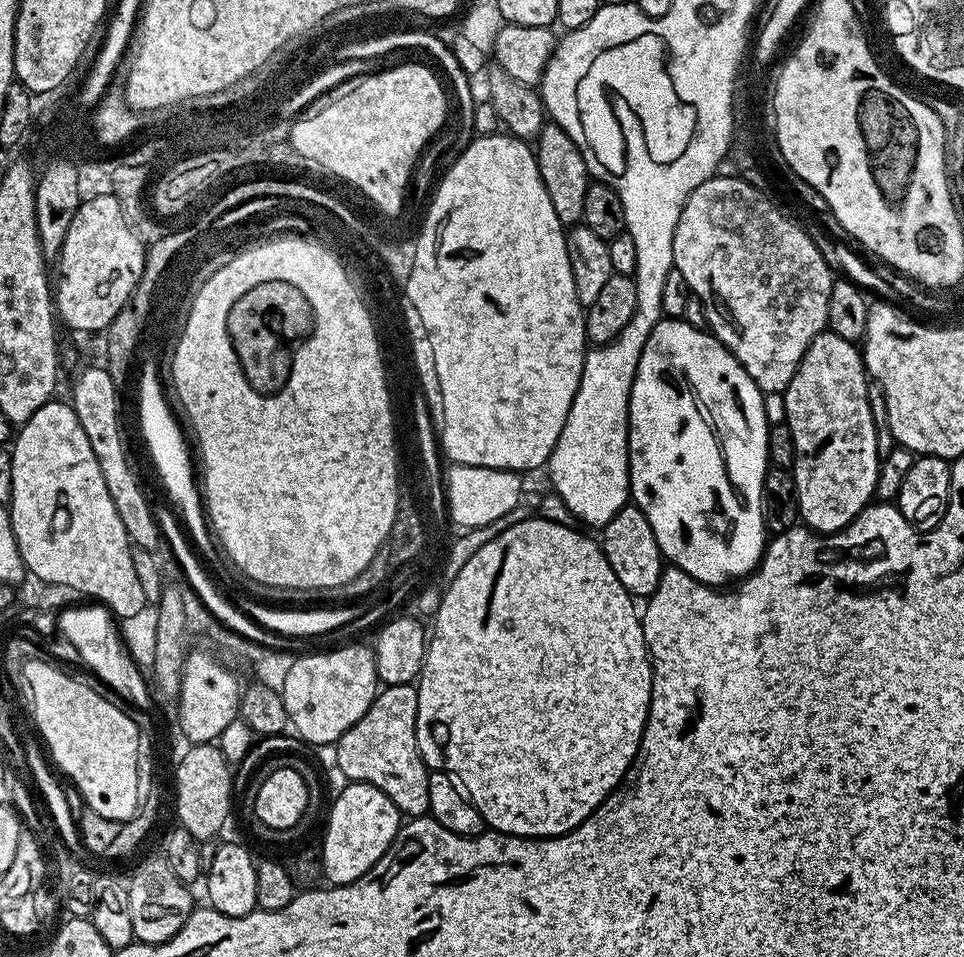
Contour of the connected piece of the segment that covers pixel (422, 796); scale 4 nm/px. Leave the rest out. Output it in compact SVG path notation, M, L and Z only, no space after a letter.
M389 684L383 690L377 691L376 699L372 701L366 714L362 714L362 718L358 718L358 722L354 722L354 726L350 726L350 730L346 730L346 734L342 734L342 738L334 745L336 764L340 767L341 774L345 776L343 778L345 781L369 784L382 790L382 794L386 794L386 798L394 802L396 809L408 818L422 816L428 812L429 769L420 757L416 745L417 714L418 694L415 687L412 684Z

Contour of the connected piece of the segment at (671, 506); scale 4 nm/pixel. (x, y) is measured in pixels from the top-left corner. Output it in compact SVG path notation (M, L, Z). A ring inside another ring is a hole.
M662 318L654 326L654 330L650 330L650 338L646 338L646 346L642 346L642 358L638 358L638 370L628 403L628 486L635 507L640 508L642 514L646 514L646 522L650 522L654 530L654 538L665 561L690 574L690 578L700 584L728 586L739 582L758 567L760 557L764 555L766 529L760 499L768 460L770 427L764 413L764 398L765 393L752 381L750 374L746 374L738 358L734 358L734 354L730 354L730 350L726 350L726 346L722 346L722 342L718 342L718 338L711 332L696 328L683 318Z

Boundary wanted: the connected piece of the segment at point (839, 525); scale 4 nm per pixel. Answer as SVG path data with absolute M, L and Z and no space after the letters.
M825 330L810 342L794 378L782 393L784 418L796 447L796 461L790 471L796 483L799 519L814 532L841 532L876 495L882 457L878 454L872 407L868 401L869 383L861 349L853 341Z

